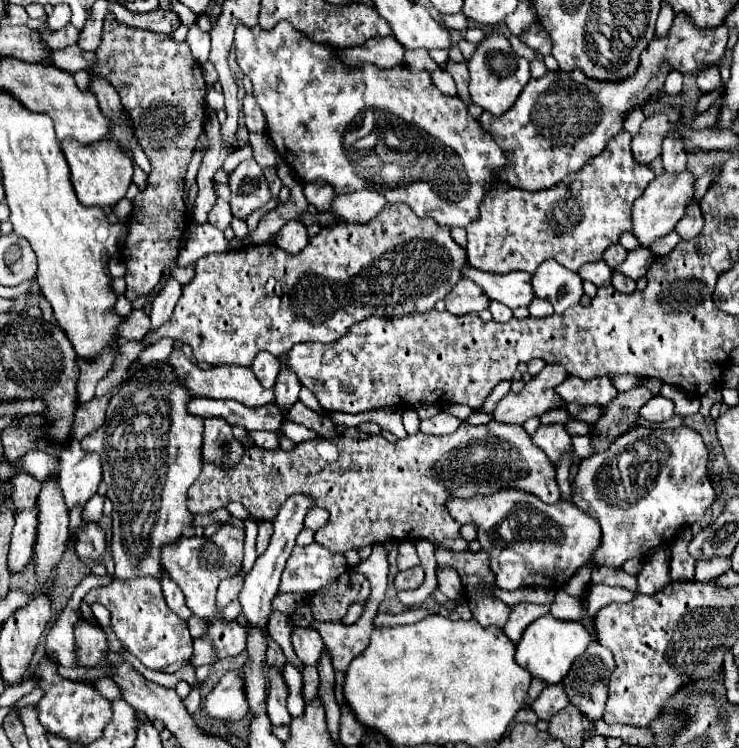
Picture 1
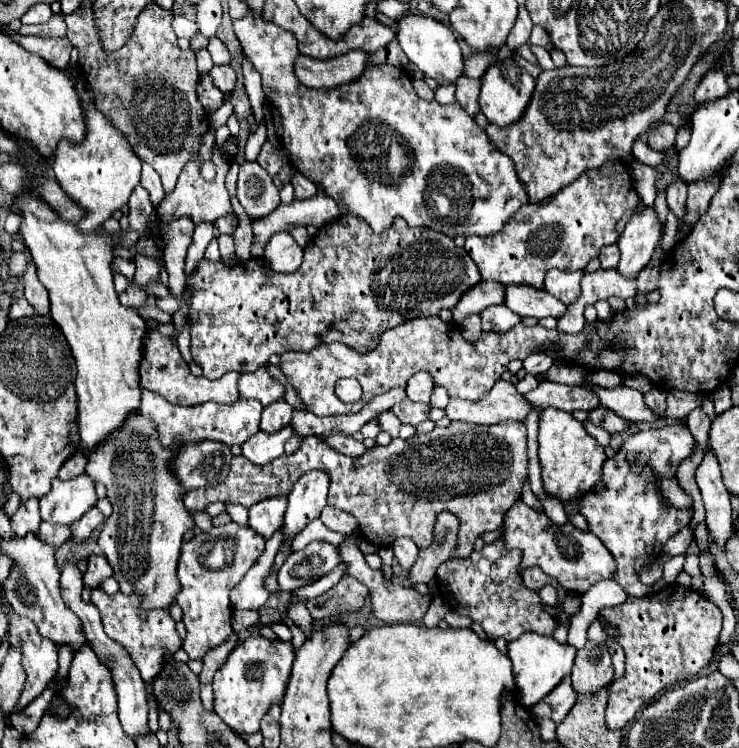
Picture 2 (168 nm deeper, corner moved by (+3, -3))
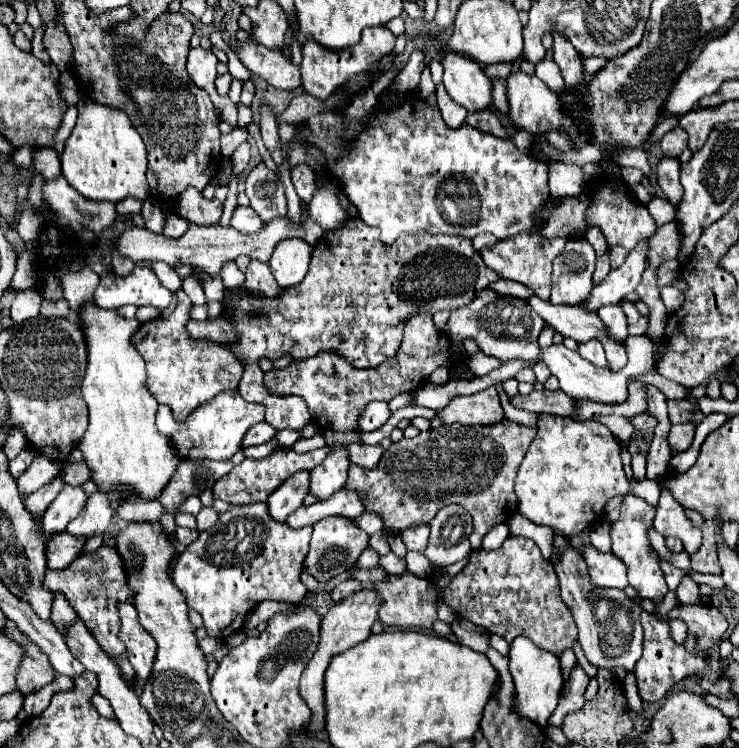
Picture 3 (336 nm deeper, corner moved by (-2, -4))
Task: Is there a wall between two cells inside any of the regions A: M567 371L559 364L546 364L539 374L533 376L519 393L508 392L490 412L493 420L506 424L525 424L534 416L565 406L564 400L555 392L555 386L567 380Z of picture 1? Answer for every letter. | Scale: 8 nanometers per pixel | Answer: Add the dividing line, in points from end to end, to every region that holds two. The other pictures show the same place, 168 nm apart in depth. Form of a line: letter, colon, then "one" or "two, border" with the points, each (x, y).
A: one

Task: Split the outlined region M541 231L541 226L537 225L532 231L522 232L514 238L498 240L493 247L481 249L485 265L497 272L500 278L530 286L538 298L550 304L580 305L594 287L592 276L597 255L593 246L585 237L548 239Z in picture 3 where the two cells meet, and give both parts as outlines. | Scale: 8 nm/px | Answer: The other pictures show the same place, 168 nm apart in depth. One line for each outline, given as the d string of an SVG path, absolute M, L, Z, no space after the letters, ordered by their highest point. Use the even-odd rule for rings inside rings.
M537 225L532 231L522 232L514 238L498 240L493 247L485 247L480 253L485 265L497 272L500 278L530 286L538 298L548 301L552 289L552 262L562 252L566 239L560 237L548 239L541 231L541 226Z
M585 237L566 239L562 252L552 262L552 289L548 302L556 305L580 305L594 287L592 276L595 270L596 257L593 246Z

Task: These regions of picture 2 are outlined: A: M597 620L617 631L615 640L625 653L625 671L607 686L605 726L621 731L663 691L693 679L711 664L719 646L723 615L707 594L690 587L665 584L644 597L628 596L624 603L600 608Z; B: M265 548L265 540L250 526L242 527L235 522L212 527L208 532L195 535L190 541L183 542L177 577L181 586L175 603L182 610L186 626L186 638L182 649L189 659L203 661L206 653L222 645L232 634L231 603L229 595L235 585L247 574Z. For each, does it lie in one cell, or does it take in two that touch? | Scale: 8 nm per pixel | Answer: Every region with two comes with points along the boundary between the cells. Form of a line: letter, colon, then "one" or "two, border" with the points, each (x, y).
A: one
B: one

